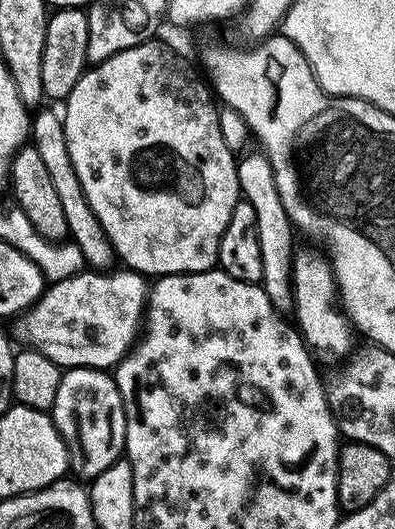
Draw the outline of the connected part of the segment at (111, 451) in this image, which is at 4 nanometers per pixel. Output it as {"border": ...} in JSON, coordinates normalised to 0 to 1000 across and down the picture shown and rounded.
{"border":[[[185,694],[162,699],[144,735],[144,758],[127,773],[129,794],[170,843],[170,873],[192,900],[228,909],[266,894],[314,858],[316,766],[291,726],[289,707],[246,694]]]}

